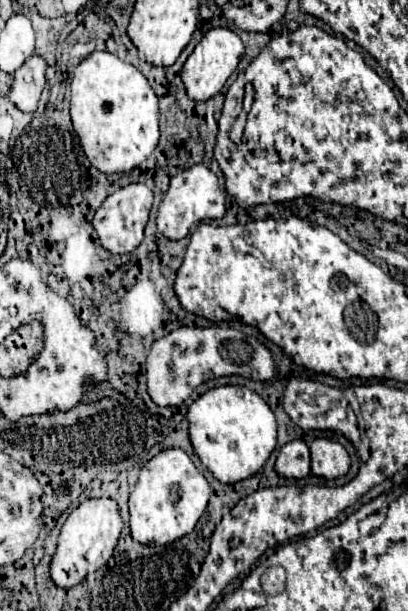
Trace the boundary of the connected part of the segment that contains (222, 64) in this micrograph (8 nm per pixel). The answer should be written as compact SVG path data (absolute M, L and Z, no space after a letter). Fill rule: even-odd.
M226 27L206 31L204 37L200 39L200 43L196 45L196 49L192 51L192 55L186 59L182 73L180 73L182 81L186 85L188 97L194 101L208 101L216 93L220 93L220 89L224 87L228 77L236 71L242 55L244 55L244 43L234 31L230 31Z

